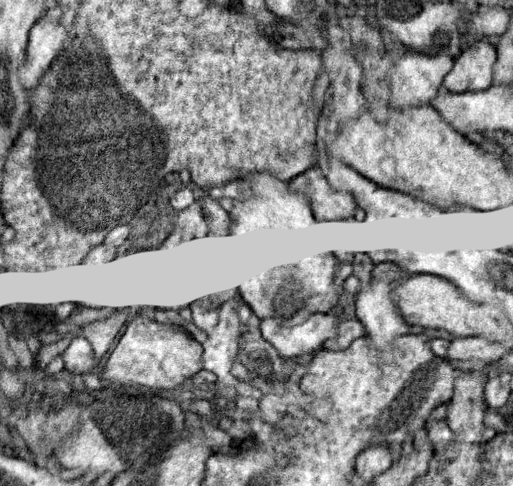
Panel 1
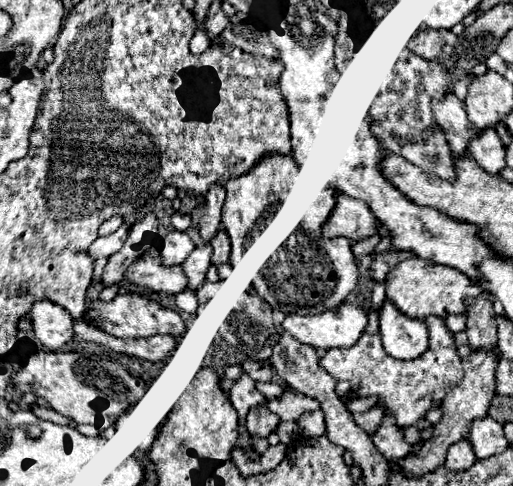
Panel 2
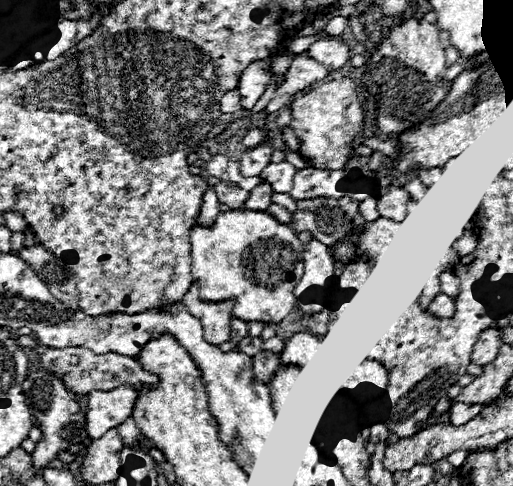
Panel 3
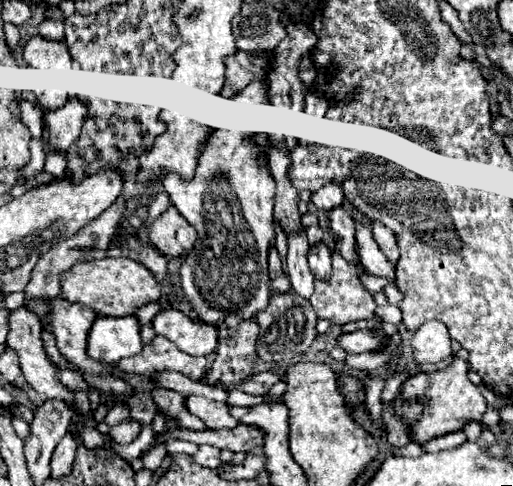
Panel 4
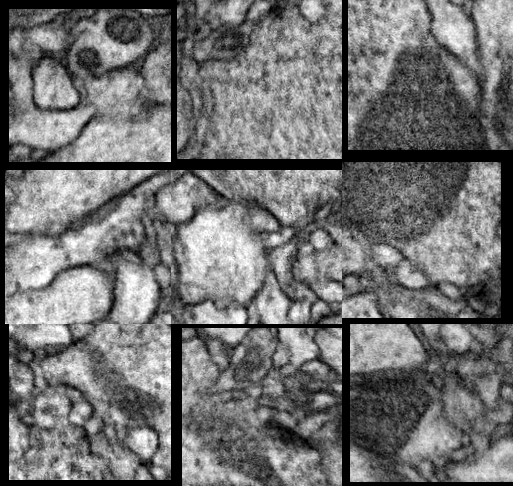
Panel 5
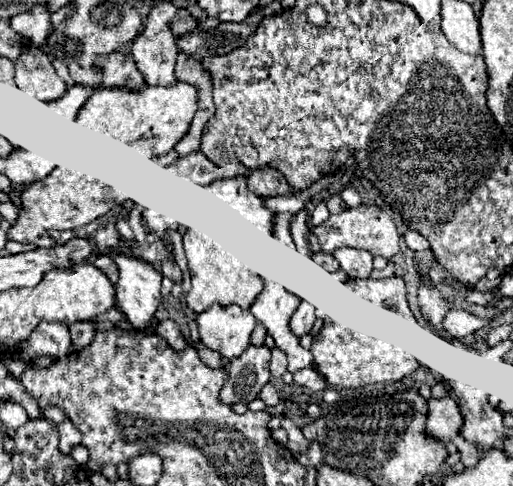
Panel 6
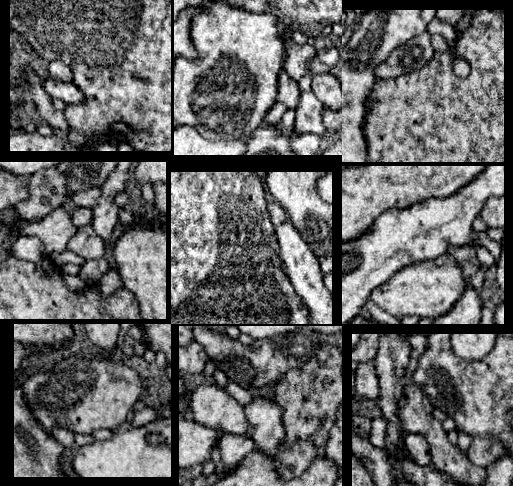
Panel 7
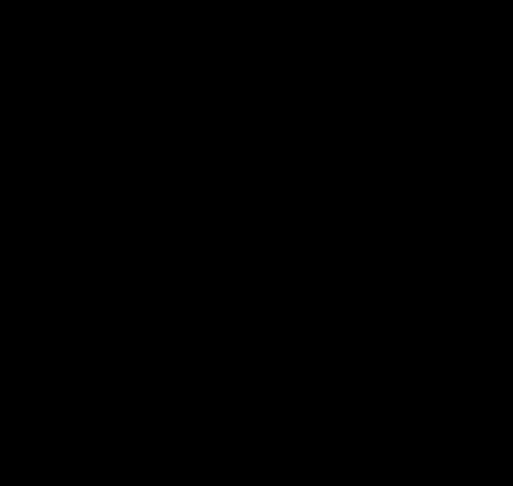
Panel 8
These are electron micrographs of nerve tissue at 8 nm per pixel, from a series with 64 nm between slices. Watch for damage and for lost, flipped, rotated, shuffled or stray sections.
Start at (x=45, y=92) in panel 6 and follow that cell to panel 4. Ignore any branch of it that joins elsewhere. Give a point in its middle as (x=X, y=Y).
(x=54, y=61)

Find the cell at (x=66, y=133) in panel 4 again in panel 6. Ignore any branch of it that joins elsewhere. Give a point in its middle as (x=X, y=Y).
(x=119, y=71)

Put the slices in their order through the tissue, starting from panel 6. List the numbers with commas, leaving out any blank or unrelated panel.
6, 5, 1, 3, 7, 2, 4

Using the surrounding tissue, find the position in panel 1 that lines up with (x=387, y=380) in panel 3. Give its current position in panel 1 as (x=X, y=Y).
(x=391, y=359)

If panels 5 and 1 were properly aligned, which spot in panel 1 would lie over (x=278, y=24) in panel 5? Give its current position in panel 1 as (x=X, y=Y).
(x=232, y=16)

